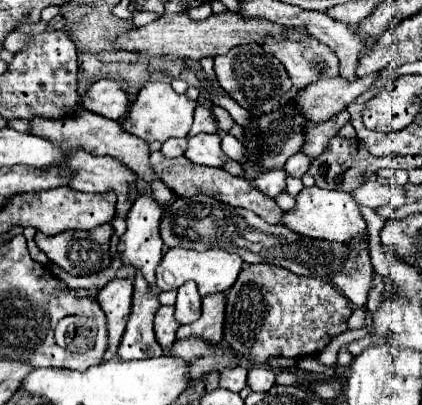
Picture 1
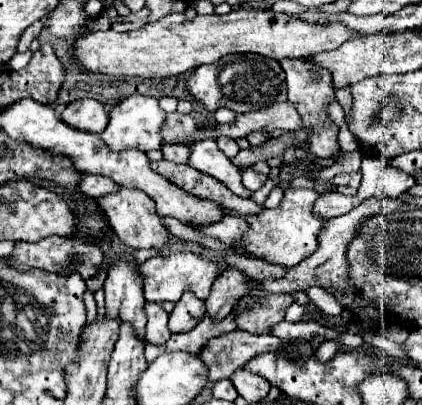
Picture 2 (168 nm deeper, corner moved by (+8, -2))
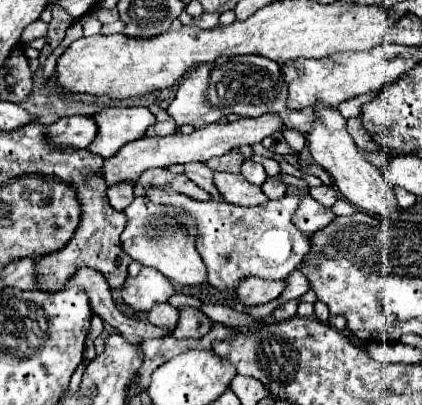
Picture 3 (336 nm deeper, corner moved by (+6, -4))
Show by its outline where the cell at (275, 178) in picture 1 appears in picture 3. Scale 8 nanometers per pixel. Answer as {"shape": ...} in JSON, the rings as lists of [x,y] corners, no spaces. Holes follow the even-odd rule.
{"shape":[[[246,159],[244,163],[242,163],[242,175],[250,181],[250,183],[254,183],[254,185],[262,185],[264,183],[264,179],[266,179],[266,173],[264,173],[264,167],[260,165],[260,163],[256,163],[256,161],[252,161],[252,159]]]}

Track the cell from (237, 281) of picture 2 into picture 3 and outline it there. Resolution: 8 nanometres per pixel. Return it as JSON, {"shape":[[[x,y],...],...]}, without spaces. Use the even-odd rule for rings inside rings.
{"shape":[[[250,277],[240,283],[238,287],[238,299],[246,305],[264,305],[282,295],[286,287],[286,281],[264,281]]]}

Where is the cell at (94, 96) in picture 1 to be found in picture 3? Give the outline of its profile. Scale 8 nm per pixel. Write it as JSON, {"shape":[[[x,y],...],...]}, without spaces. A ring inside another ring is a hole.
{"shape":[[[64,117],[46,127],[46,137],[56,149],[86,149],[96,137],[96,125],[90,117]]]}

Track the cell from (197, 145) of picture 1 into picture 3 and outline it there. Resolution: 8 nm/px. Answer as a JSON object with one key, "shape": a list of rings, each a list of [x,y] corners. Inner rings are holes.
{"shape":[[[214,173],[214,185],[218,187],[220,195],[232,205],[254,207],[254,205],[264,205],[268,201],[268,197],[260,191],[260,187],[248,183],[240,173],[238,175]]]}

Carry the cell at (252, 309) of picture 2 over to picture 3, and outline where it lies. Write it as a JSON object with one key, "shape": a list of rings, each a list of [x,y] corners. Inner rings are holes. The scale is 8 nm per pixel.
{"shape":[[[296,299],[278,305],[278,307],[274,309],[274,319],[276,319],[276,321],[284,321],[284,319],[294,317],[294,315],[296,315],[296,307],[298,307],[298,301],[296,301]]]}

